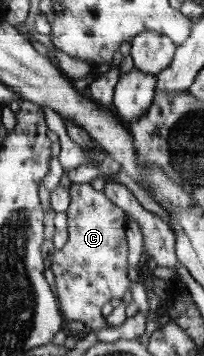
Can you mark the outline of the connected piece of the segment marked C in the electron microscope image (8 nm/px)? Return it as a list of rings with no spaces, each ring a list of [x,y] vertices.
[[[73,183],[70,187],[70,203],[67,209],[68,240],[61,250],[55,250],[51,270],[54,273],[56,294],[62,310],[69,322],[83,322],[88,329],[101,330],[111,328],[101,314],[101,307],[107,301],[121,301],[125,291],[129,289],[129,273],[127,273],[127,239],[125,239],[126,212],[102,191],[97,191],[90,183]]]

